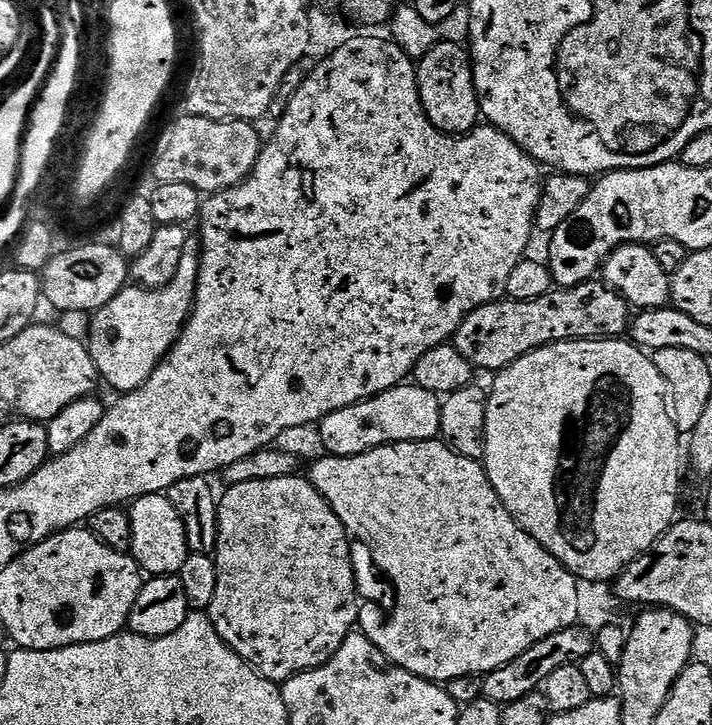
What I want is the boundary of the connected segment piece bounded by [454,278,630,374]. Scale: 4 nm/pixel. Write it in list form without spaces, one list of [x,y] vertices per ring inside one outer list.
[[[593,278],[573,288],[556,288],[544,297],[533,301],[514,301],[509,298],[495,300],[492,304],[483,304],[474,310],[458,326],[454,337],[454,346],[472,364],[473,369],[485,368],[488,374],[495,374],[502,368],[509,368],[518,358],[530,354],[535,348],[547,344],[557,344],[563,340],[607,340],[620,338],[630,328],[630,305],[623,296],[599,279]]]

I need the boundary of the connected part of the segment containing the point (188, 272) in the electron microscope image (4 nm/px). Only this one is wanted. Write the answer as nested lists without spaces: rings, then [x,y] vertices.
[[[188,247],[182,254],[182,263],[178,266],[178,274],[170,278],[166,286],[158,290],[126,286],[112,301],[91,317],[92,333],[86,336],[88,352],[94,358],[94,366],[100,371],[100,380],[110,387],[117,388],[117,393],[132,392],[142,387],[154,374],[154,370],[163,362],[164,357],[176,345],[184,324],[192,313],[192,304],[196,300],[196,283],[200,273],[200,257],[195,247]]]

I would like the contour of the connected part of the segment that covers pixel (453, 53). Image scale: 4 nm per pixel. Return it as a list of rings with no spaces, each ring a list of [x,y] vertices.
[[[440,41],[417,63],[416,81],[423,109],[431,124],[448,136],[465,136],[477,127],[481,117],[480,101],[471,66],[471,55],[461,44]]]

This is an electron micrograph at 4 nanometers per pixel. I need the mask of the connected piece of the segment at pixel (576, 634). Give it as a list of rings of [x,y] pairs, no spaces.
[[[581,626],[567,628],[558,634],[550,634],[550,638],[530,646],[530,650],[526,650],[521,656],[514,658],[514,662],[487,673],[482,680],[483,699],[492,700],[501,706],[510,702],[518,702],[518,698],[537,691],[543,685],[545,678],[554,674],[554,670],[558,670],[558,666],[579,664],[593,650],[593,633]]]

